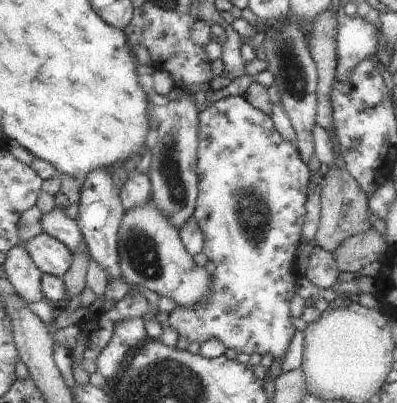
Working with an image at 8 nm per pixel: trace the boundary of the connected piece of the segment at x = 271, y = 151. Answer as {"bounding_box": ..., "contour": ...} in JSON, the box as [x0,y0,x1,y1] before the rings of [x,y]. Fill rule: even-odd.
{"bounding_box":[166,95,310,361],"contour":[[[230,95],[203,108],[200,113],[199,197],[193,216],[204,234],[203,253],[215,266],[212,292],[194,308],[176,306],[166,322],[189,343],[202,345],[204,340],[216,338],[236,354],[268,354],[282,361],[295,331],[290,324],[288,304],[295,295],[294,284],[299,279],[295,273],[296,248],[303,241],[301,226],[310,176],[306,163],[300,160],[296,144],[284,142],[272,128],[262,128],[262,122],[271,121],[268,117],[252,108],[244,96]]]}

